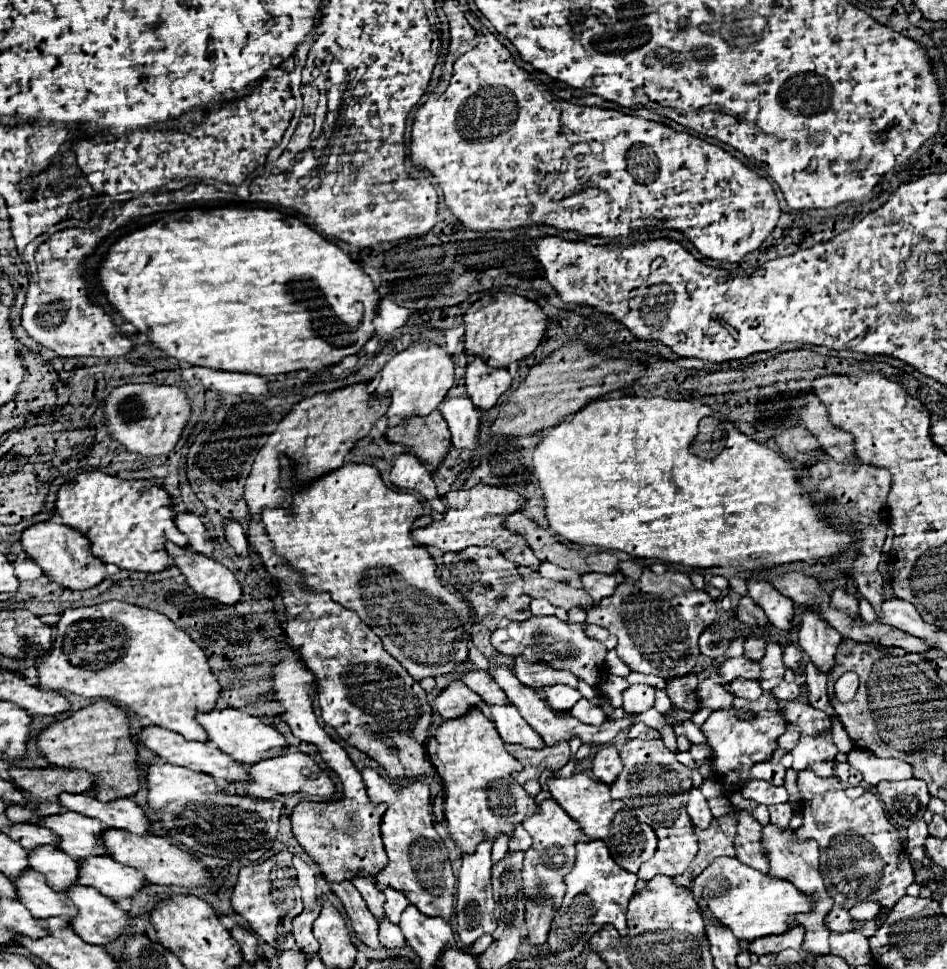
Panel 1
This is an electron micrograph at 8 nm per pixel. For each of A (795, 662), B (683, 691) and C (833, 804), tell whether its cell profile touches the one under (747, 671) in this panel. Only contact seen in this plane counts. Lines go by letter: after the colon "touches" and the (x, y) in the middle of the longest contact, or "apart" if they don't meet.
A: apart
B: apart
C: apart

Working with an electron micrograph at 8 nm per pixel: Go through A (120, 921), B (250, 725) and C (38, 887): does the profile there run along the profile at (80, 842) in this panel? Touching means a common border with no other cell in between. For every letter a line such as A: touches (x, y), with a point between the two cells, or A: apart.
A: apart
B: apart
C: apart

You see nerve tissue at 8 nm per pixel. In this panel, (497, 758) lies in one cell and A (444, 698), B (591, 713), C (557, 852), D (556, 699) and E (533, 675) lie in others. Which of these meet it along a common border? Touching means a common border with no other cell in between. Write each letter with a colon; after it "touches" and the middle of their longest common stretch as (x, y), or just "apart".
A: touches (468, 711)
B: apart
C: touches (532, 814)
D: apart
E: apart

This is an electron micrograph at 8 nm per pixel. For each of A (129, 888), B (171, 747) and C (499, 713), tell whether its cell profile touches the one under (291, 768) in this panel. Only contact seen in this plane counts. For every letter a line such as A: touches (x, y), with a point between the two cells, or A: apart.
A: apart
B: touches (240, 782)
C: apart

